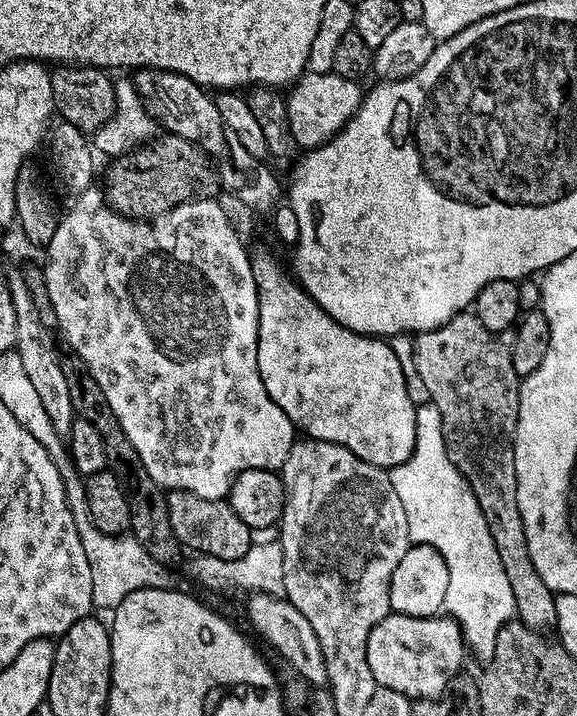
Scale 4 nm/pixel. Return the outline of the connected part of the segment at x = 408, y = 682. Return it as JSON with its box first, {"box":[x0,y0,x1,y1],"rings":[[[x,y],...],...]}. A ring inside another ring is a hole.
{"box":[368,612,466,700],"rings":[[[392,612],[370,630],[368,661],[377,685],[398,690],[403,696],[417,700],[435,700],[448,691],[453,680],[461,675],[466,657],[464,634],[459,624],[447,615],[408,617]]]}

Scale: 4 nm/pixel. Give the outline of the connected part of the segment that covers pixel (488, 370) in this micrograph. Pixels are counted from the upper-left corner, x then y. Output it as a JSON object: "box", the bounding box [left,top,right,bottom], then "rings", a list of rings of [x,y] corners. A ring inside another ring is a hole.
{"box":[412,311,556,634],"rings":[[[471,311],[458,313],[450,322],[438,326],[429,332],[421,332],[412,344],[412,364],[416,367],[416,376],[424,383],[430,399],[436,403],[440,433],[446,446],[450,462],[466,478],[474,498],[482,506],[486,526],[490,526],[488,536],[494,538],[498,558],[502,558],[502,570],[510,578],[510,590],[514,590],[516,616],[524,627],[537,634],[547,633],[556,626],[556,596],[542,582],[526,542],[526,530],[518,510],[518,478],[516,477],[516,427],[518,426],[518,406],[520,405],[521,376],[514,370],[512,350],[503,344],[499,335],[491,335],[483,328],[482,322]]]}

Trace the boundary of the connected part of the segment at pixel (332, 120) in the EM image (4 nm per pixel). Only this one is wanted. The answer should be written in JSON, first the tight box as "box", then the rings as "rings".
{"box":[287,71,362,150],"rings":[[[305,71],[300,79],[291,85],[287,93],[288,134],[296,139],[301,149],[311,150],[327,144],[344,125],[352,119],[362,99],[361,85],[355,80],[347,80],[335,72]]]}

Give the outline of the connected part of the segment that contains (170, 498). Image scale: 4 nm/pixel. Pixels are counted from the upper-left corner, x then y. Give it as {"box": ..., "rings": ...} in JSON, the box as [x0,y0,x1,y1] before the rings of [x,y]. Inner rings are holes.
{"box":[166,488,253,560],"rings":[[[177,488],[171,489],[166,497],[170,526],[185,549],[201,556],[213,556],[223,560],[237,560],[242,558],[242,554],[246,554],[246,550],[250,550],[253,544],[252,529],[246,526],[246,522],[242,522],[242,518],[238,518],[238,514],[234,514],[227,499],[198,498],[198,494],[190,494]]]}

